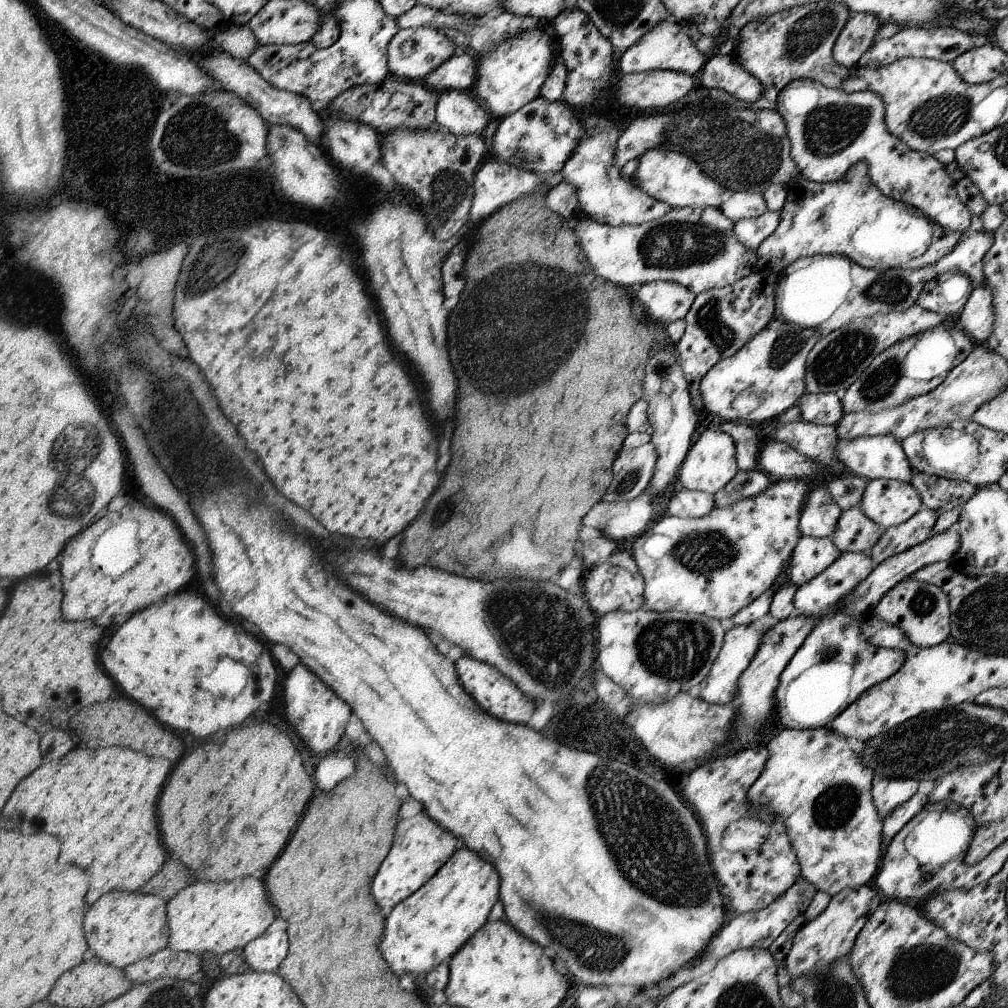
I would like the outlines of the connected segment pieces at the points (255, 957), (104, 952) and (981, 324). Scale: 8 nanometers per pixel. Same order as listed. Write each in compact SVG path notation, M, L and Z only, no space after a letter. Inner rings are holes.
M281 916L266 929L266 932L243 949L250 970L275 972L288 956L288 922Z
M118 889L102 896L92 910L89 909L85 920L86 934L95 957L122 969L168 947L168 925L166 902L162 897Z
M988 282L973 289L968 304L956 317L957 325L977 344L986 344L994 320L993 294Z

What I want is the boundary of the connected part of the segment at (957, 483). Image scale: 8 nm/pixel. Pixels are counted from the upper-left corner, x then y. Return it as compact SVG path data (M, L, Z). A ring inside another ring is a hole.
M914 472L910 483L921 495L922 506L938 516L966 504L966 481Z

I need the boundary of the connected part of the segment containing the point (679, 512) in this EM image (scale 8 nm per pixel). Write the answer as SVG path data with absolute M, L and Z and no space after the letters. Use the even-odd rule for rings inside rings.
M681 487L667 500L667 512L683 519L700 518L714 507L715 502L710 493Z

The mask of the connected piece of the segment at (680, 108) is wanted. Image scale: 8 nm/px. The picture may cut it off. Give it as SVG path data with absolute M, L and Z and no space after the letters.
M693 87L686 96L676 102L658 108L656 114L634 120L622 131L616 143L615 165L621 169L628 161L637 159L651 148L680 151L698 162L700 170L732 193L751 192L764 194L772 185L788 185L801 174L793 161L791 140L785 119L777 110L754 110L745 107L735 109L709 95L712 89Z

